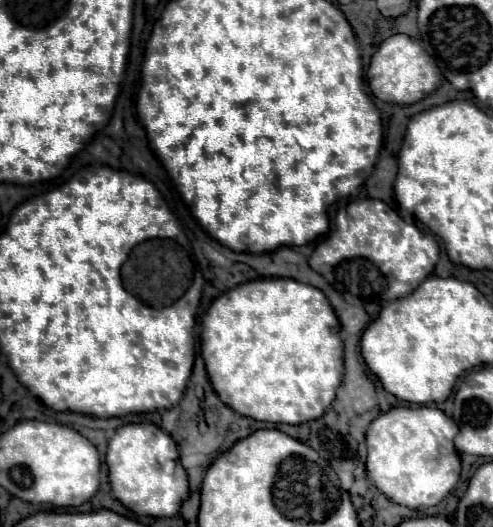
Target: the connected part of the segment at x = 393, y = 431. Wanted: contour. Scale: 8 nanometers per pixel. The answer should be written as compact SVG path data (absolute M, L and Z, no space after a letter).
M437 405L391 408L367 428L367 476L395 504L407 508L437 506L459 482L461 460L453 446L457 424Z

